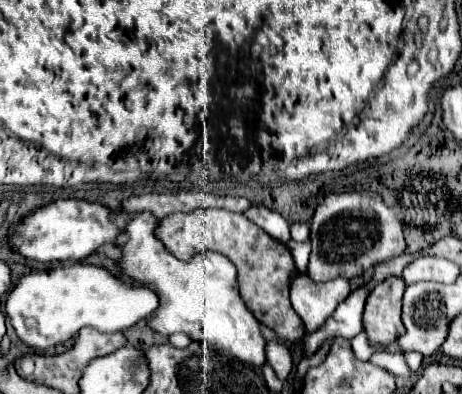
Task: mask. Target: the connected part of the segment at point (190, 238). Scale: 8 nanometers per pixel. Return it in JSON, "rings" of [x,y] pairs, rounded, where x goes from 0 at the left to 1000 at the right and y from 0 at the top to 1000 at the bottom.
{"rings":[[[439,528],[409,543],[370,543],[348,558],[340,579],[340,604],[387,660],[409,660],[435,635],[457,635],[491,650],[513,675],[522,751],[535,782],[543,782],[548,802],[574,827],[582,827],[613,863],[643,868],[656,853],[656,817],[626,766],[621,711],[630,701],[630,685],[639,685],[634,655],[613,614],[591,609],[578,589],[569,589],[526,543],[470,528]]]}

